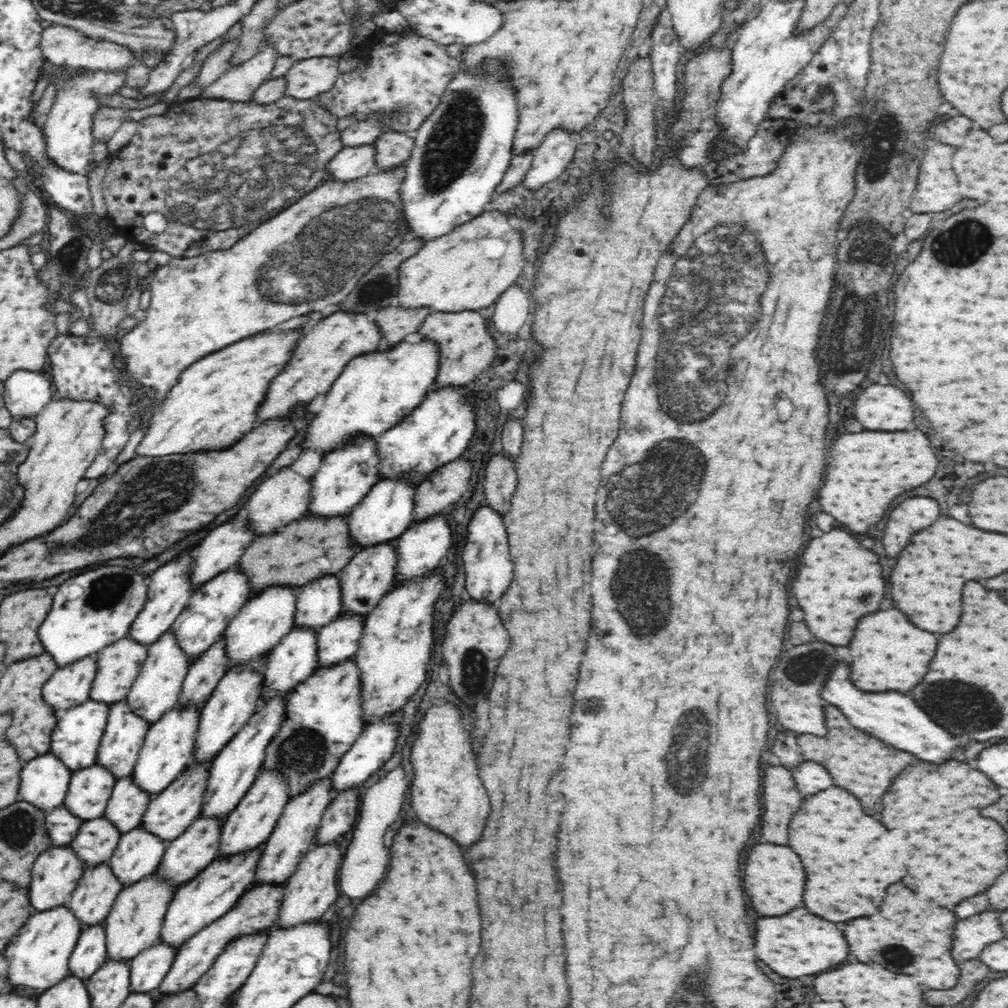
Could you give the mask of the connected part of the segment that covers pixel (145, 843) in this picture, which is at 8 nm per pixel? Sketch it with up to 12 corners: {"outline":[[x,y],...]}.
{"outline":[[138,826],[108,863],[124,887],[157,872],[166,841]]}

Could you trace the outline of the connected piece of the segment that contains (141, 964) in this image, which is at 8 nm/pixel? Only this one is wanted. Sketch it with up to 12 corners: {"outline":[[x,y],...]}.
{"outline":[[158,942],[129,960],[131,992],[154,993],[178,949]]}

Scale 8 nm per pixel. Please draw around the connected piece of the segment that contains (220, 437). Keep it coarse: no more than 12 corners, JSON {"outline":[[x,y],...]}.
{"outline":[[294,329],[191,364],[137,456],[208,452],[260,425]]}

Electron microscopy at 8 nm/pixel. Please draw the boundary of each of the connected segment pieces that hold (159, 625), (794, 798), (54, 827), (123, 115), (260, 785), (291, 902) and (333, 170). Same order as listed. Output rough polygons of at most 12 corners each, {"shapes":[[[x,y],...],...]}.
{"shapes":[[[190,552],[148,576],[128,637],[148,647],[171,628],[194,591]],[[784,766],[764,772],[754,842],[786,844],[802,796]],[[64,806],[48,812],[53,846],[69,845],[84,820]],[[175,102],[143,109],[100,107],[93,116],[93,137],[108,142],[127,120],[162,115]],[[260,770],[223,822],[219,856],[260,848],[290,794],[279,770]],[[339,841],[317,844],[285,886],[277,926],[316,922],[340,896]],[[373,144],[346,146],[327,164],[338,183],[379,172]]]}

